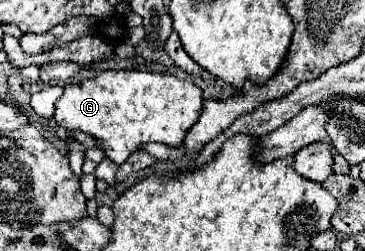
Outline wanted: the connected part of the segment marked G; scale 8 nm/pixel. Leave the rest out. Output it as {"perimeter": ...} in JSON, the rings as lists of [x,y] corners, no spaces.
{"perimeter":[[[97,70],[97,76],[81,84],[67,84],[63,96],[55,104],[55,120],[67,130],[83,130],[103,144],[107,158],[123,164],[131,152],[145,142],[163,142],[181,146],[185,132],[197,122],[203,106],[203,90],[191,80],[181,80],[171,72],[141,72],[141,70]]]}

